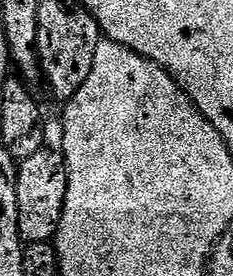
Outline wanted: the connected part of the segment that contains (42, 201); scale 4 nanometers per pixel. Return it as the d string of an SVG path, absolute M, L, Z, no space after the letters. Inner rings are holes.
M42 147L18 164L18 226L25 245L46 244L55 237L68 189L68 167L63 151Z

